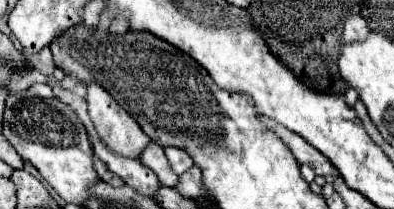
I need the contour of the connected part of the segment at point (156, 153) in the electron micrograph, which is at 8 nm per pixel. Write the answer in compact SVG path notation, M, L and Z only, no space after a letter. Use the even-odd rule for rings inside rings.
M149 143L149 145L145 147L145 151L141 153L141 163L143 163L145 167L149 167L151 171L157 173L161 185L167 185L167 187L175 187L175 185L177 185L179 177L171 171L171 167L169 167L169 163L167 163L167 157L165 157L165 153L163 153L163 147L159 147L159 145L155 145L155 143Z

